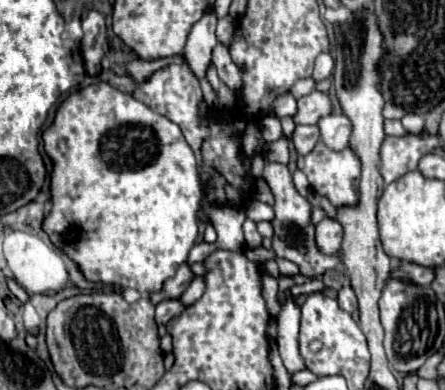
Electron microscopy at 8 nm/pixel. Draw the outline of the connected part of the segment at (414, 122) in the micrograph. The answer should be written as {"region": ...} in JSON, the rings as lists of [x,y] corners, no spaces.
{"region":[[[412,112],[412,114],[406,114],[406,116],[402,118],[402,124],[406,126],[406,130],[408,130],[410,134],[420,134],[422,128],[424,128],[424,126],[422,126],[422,118],[420,118],[418,114],[414,114],[414,112]]]}

